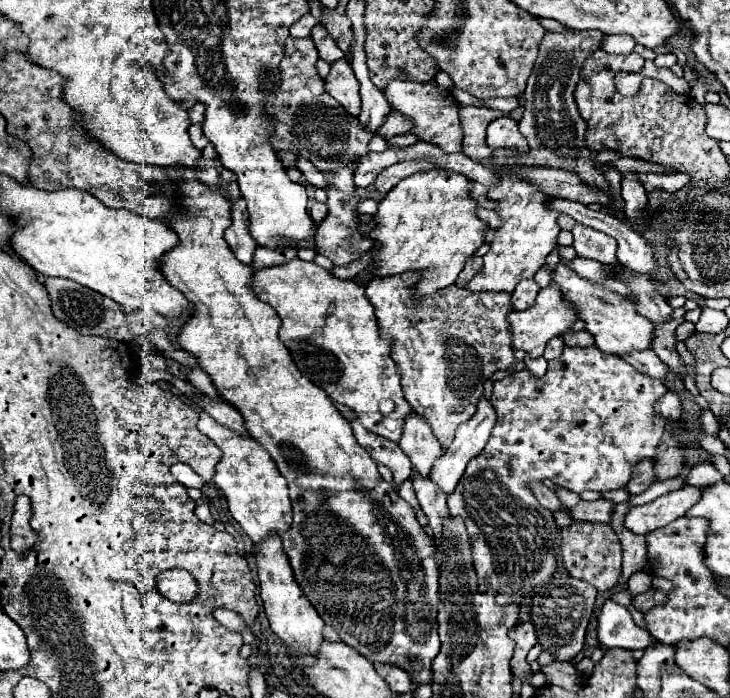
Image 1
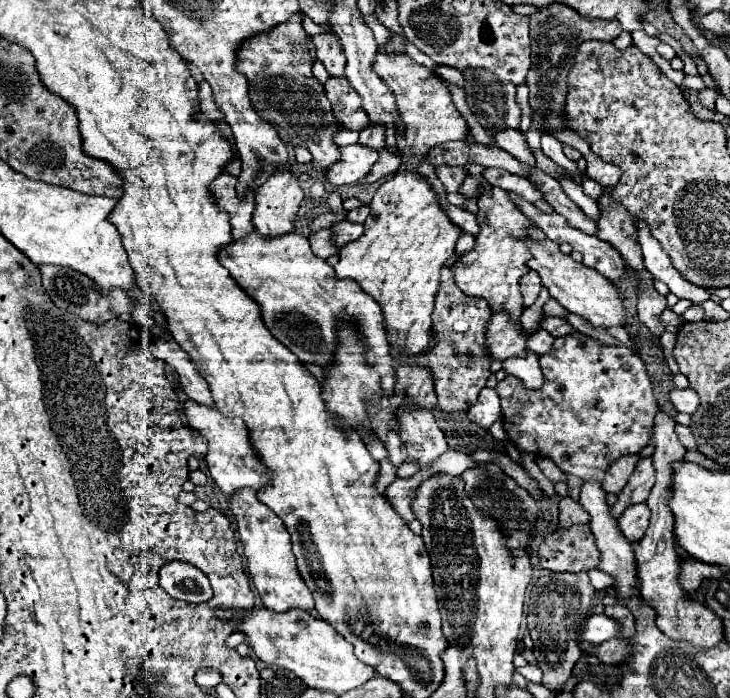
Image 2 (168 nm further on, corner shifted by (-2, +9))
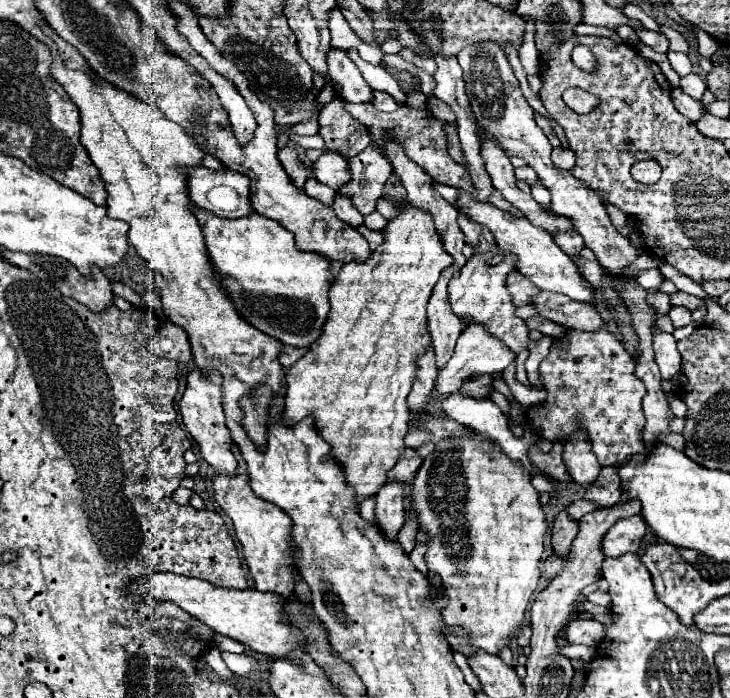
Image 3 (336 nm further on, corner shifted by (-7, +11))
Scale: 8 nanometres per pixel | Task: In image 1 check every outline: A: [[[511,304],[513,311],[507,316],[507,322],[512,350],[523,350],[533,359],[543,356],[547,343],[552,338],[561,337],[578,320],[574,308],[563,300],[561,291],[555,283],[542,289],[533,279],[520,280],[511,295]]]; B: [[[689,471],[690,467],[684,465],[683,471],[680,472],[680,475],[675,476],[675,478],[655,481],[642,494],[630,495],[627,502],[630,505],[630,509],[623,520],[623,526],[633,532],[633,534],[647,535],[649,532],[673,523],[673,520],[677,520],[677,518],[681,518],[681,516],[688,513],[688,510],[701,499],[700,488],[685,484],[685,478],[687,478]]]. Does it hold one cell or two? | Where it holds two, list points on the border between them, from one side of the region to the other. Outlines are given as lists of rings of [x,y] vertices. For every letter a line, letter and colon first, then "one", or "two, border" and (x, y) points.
A: two, border (541, 288), (530, 305), (524, 309), (513, 311)
B: two, border (686, 485), (682, 485), (648, 502), (630, 507)

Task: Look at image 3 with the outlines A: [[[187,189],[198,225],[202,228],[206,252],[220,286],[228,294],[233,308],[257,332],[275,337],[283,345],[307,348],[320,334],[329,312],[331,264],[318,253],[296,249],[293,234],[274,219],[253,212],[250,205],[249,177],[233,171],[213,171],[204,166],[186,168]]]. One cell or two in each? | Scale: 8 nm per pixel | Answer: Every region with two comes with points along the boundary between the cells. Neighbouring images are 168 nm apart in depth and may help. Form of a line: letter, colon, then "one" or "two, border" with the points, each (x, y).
A: two, border (194, 205), (227, 218), (244, 216), (252, 212)

